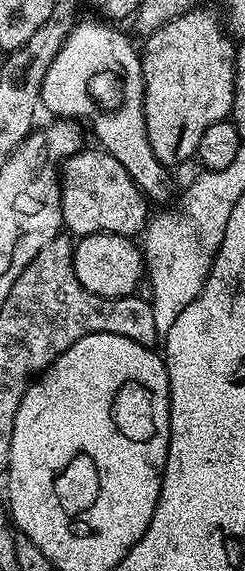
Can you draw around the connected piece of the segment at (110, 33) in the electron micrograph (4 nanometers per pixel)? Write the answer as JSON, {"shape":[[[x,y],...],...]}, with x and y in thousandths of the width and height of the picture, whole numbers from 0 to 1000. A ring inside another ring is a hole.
{"shape":[[[412,32],[351,33],[306,39],[302,47],[278,58],[278,65],[257,72],[245,93],[229,93],[229,100],[212,107],[212,114],[196,121],[196,128],[180,135],[180,149],[171,151],[171,179],[167,186],[208,194],[208,203],[233,205],[253,212],[314,212],[322,217],[359,221],[384,228],[384,236],[404,243],[412,263],[433,264],[457,275],[473,275],[473,282],[490,282],[490,289],[506,289],[506,296],[522,296],[522,310],[539,310],[539,317],[555,317],[555,324],[576,331],[600,350],[678,349],[702,336],[702,306],[678,291],[649,282],[637,268],[620,268],[620,254],[604,247],[604,226],[596,224],[596,207],[588,205],[588,135],[580,133],[580,98],[567,84],[531,77],[531,68],[498,54],[478,54],[478,46],[453,44],[445,39],[420,37]]]}

